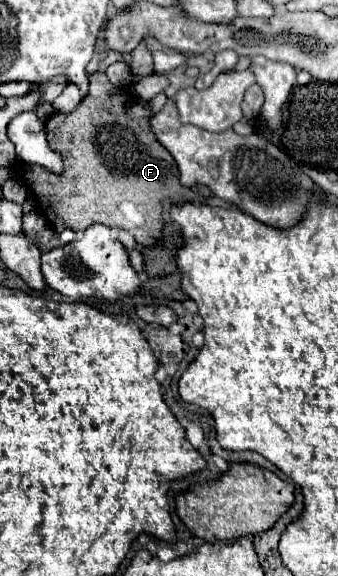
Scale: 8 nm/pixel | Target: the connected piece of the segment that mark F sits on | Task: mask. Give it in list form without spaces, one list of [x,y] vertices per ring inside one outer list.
[[[97,70],[89,76],[89,94],[81,100],[81,104],[69,112],[59,114],[55,112],[47,120],[47,140],[49,146],[61,152],[65,170],[63,174],[43,174],[43,168],[23,164],[19,168],[19,178],[25,186],[35,194],[39,210],[49,220],[55,232],[63,232],[65,228],[71,230],[85,230],[91,224],[103,224],[109,228],[123,228],[129,232],[149,232],[149,230],[163,230],[163,210],[169,204],[179,200],[193,202],[195,192],[185,188],[179,182],[179,168],[173,156],[157,142],[155,134],[149,128],[149,120],[131,120],[125,116],[125,102],[131,102],[129,96],[123,94],[109,94],[113,90],[111,82],[107,80],[105,72]]]

